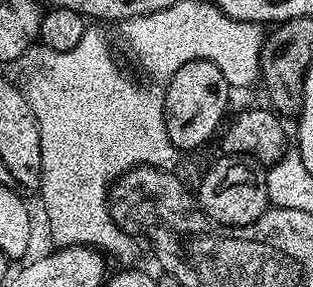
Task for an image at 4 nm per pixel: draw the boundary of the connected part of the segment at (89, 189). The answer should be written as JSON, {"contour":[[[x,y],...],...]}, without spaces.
{"contour":[[[94,27],[87,28],[84,39],[72,47],[72,51],[52,51],[46,49],[42,44],[35,44],[33,49],[28,50],[25,57],[20,62],[21,68],[30,69],[26,75],[26,85],[24,92],[28,103],[32,107],[32,115],[36,115],[36,123],[40,131],[40,159],[42,160],[42,184],[40,194],[42,193],[42,205],[46,208],[46,217],[50,220],[50,237],[58,247],[68,245],[88,245],[97,247],[103,254],[110,253],[130,253],[134,249],[134,237],[126,233],[115,223],[110,214],[108,204],[108,190],[112,182],[122,177],[136,165],[155,165],[163,171],[170,171],[175,168],[179,154],[170,142],[170,136],[166,130],[166,118],[164,116],[164,93],[161,88],[149,89],[146,85],[137,85],[134,81],[129,81],[126,77],[118,77],[118,69],[110,59],[110,49],[106,46],[106,37],[102,33],[97,33]]]}

